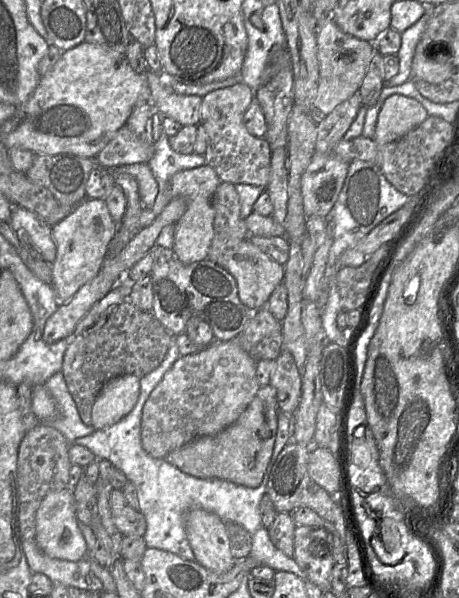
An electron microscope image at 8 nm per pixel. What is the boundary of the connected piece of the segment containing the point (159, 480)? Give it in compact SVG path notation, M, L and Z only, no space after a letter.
M140 390L139 398L134 408L117 423L102 429L95 430L90 435L77 438L73 444L85 446L94 453L97 459L109 460L117 469L121 470L128 481L132 482L139 491L140 512L146 520L144 540L147 548L156 548L173 553L182 559L196 561L189 544L185 521L187 514L196 508L201 508L218 515L223 521L230 521L243 526L252 535L250 554L257 566L268 566L274 571L293 573L303 580L305 574L293 558L287 557L271 542L268 530L262 527L259 514L259 503L266 492L266 485L273 464L289 442L290 416L278 411L277 434L271 458L265 470L259 487L248 488L220 479L199 479L183 473L166 461L149 456L141 444L141 417L143 407L148 400L144 390Z

